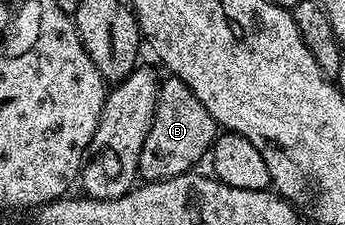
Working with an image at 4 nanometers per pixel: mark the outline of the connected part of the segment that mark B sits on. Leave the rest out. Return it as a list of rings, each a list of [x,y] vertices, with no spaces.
[[[172,75],[166,78],[161,81],[151,131],[147,131],[147,139],[143,139],[143,151],[139,151],[137,171],[140,180],[145,183],[166,181],[196,170],[204,157],[206,160],[213,142],[219,136],[217,120],[209,114],[207,107],[203,107],[203,103],[199,103],[199,99],[195,99],[195,95],[191,95],[187,83]]]

